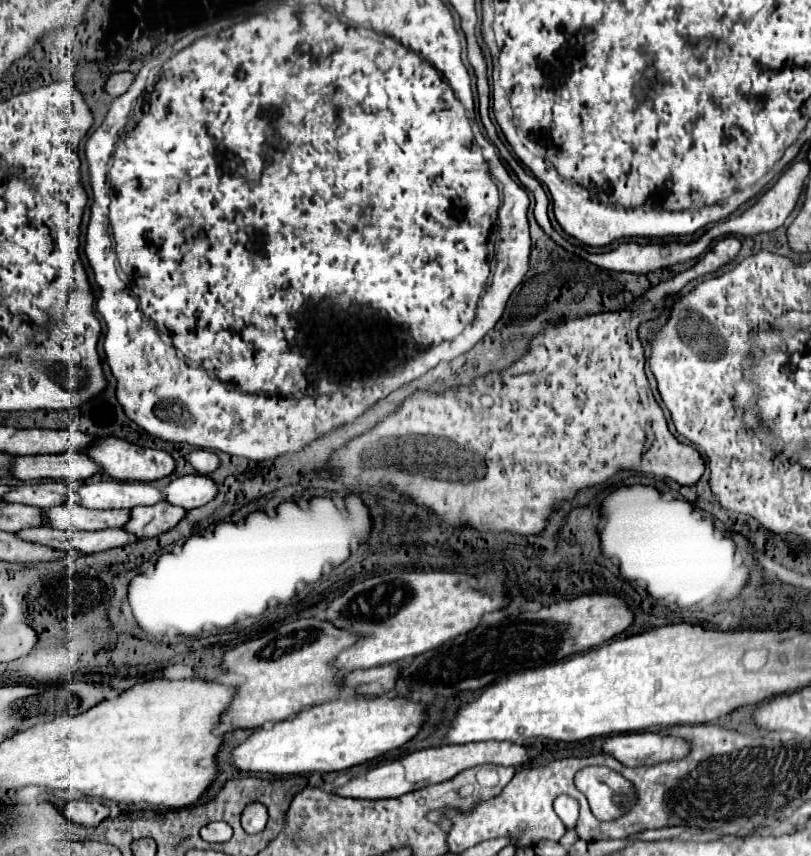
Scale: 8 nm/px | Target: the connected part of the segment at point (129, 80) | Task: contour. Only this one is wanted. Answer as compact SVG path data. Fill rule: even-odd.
M119 72L119 74L113 74L107 84L105 84L105 90L111 94L111 96L121 96L129 90L129 86L133 84L135 80L135 74L133 72Z

